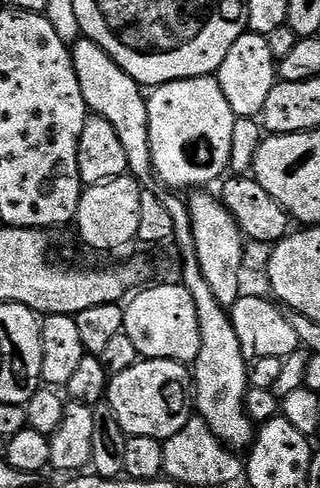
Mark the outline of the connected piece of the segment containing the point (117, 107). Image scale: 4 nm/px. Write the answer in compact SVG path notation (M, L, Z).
M88 39L72 42L73 66L75 79L79 79L79 91L83 91L86 110L90 114L107 119L111 127L115 127L115 135L119 135L119 143L123 143L123 152L127 154L128 174L148 192L154 192L163 207L170 213L175 226L174 244L177 245L177 257L181 260L180 284L191 291L191 299L195 299L195 311L199 315L199 335L201 350L197 360L191 365L191 393L195 398L195 413L205 421L207 427L231 452L241 455L253 448L255 426L245 410L245 394L249 392L249 367L239 347L239 335L235 335L233 318L230 310L215 299L215 291L211 291L207 279L203 279L203 271L199 263L199 255L195 251L193 224L190 221L189 207L184 198L172 190L159 187L156 173L151 163L151 131L149 130L149 103L142 86L138 85L99 43Z

